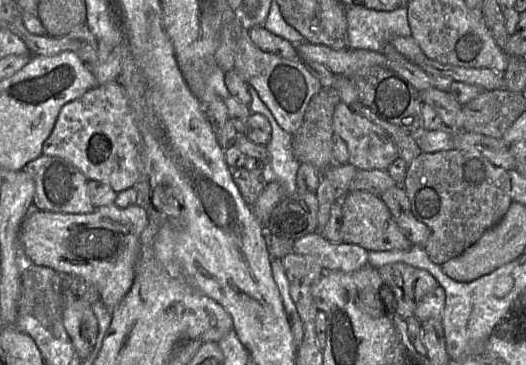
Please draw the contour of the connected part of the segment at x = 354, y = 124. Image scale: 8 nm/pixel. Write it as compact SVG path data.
M342 101L336 105L332 120L334 134L339 136L347 146L348 164L358 170L387 171L393 162L399 158L398 149L392 138L378 125L369 121Z

